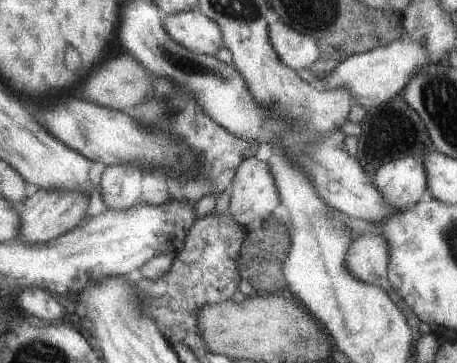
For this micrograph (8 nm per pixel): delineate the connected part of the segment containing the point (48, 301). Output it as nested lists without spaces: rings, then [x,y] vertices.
[[[25,287],[18,294],[18,304],[29,313],[30,319],[41,324],[60,322],[64,314],[52,293],[38,287]]]

